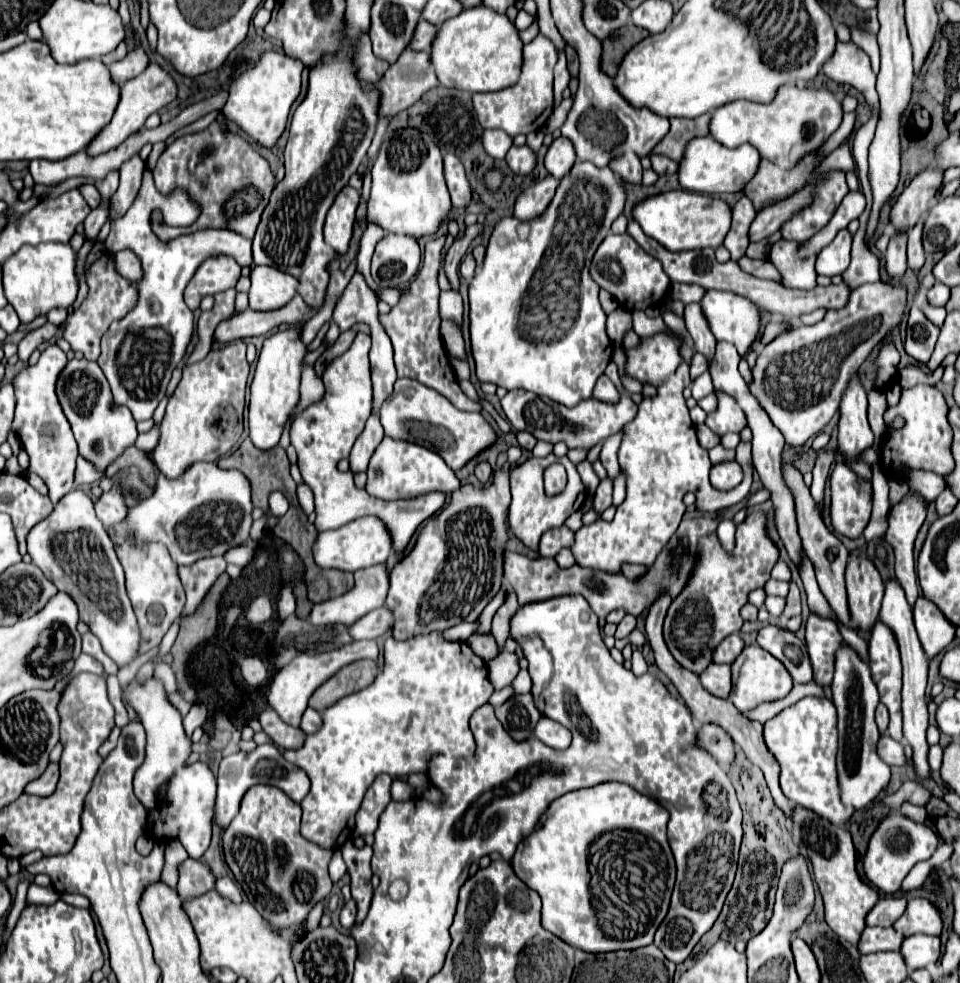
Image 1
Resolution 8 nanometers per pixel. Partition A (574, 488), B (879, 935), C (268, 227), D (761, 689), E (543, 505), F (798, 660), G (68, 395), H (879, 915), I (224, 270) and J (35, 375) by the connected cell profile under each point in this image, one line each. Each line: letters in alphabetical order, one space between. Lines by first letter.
A E
B
C
D
F
G
H
I
J

